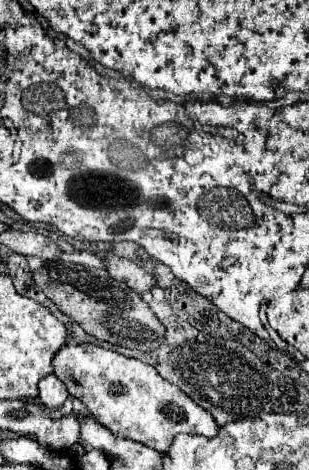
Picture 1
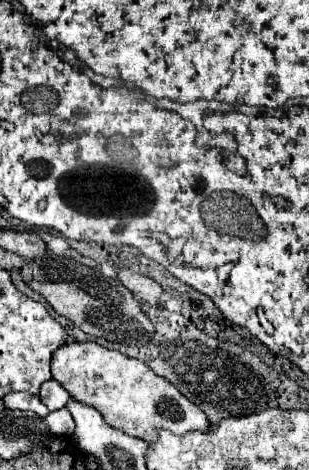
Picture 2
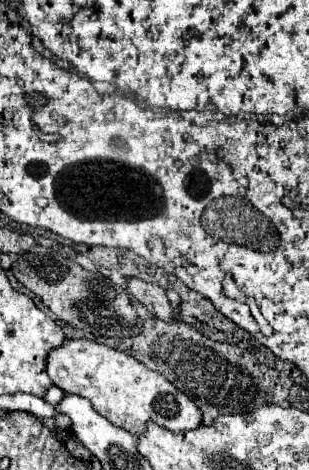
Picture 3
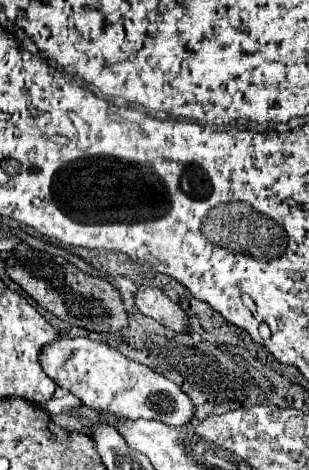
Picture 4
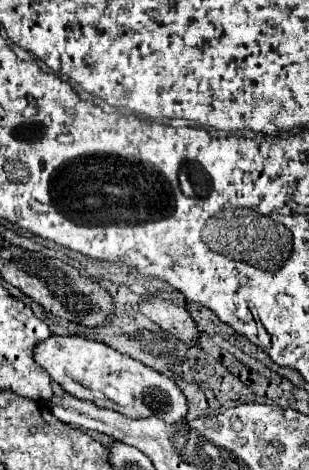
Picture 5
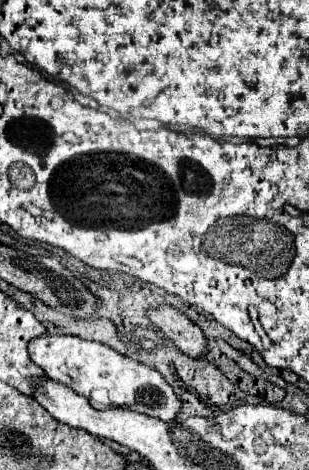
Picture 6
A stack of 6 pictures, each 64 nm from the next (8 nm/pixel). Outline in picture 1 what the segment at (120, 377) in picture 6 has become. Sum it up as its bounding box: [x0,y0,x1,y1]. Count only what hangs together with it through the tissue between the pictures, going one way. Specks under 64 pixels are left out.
[52,344,218,452]

